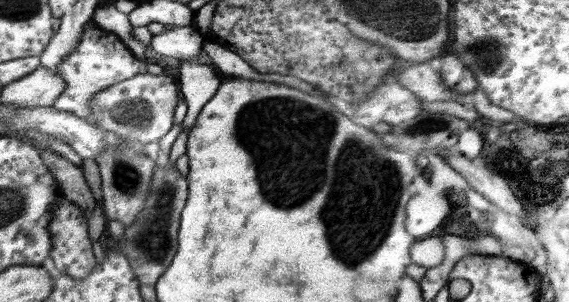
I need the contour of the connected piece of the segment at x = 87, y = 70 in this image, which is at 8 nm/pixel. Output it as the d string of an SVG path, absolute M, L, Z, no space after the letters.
M93 20L86 22L73 52L62 58L53 68L64 79L66 85L64 92L56 98L52 106L59 110L70 111L79 118L93 123L96 122L92 118L90 102L94 95L102 92L108 86L136 76L139 74L139 64L141 64L133 56L129 46L125 42L121 42L121 38L119 38L119 46L117 46L117 42L99 42L99 38L103 38L103 34L105 34L105 29L97 26Z

